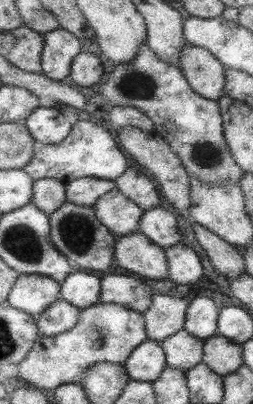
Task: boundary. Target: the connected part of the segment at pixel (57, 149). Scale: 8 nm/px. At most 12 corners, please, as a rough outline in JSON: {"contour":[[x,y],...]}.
{"contour":[[79,120],[61,143],[36,143],[34,180],[116,180],[129,169],[113,134]]}

